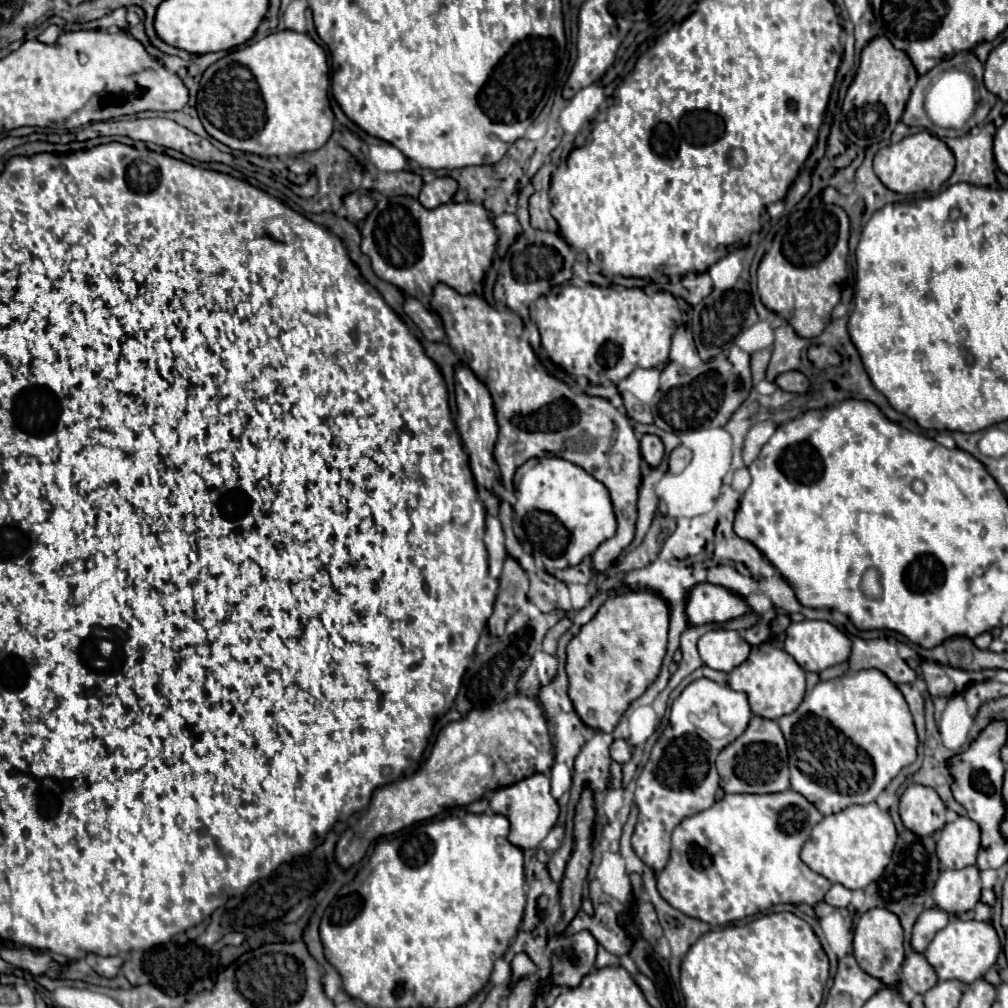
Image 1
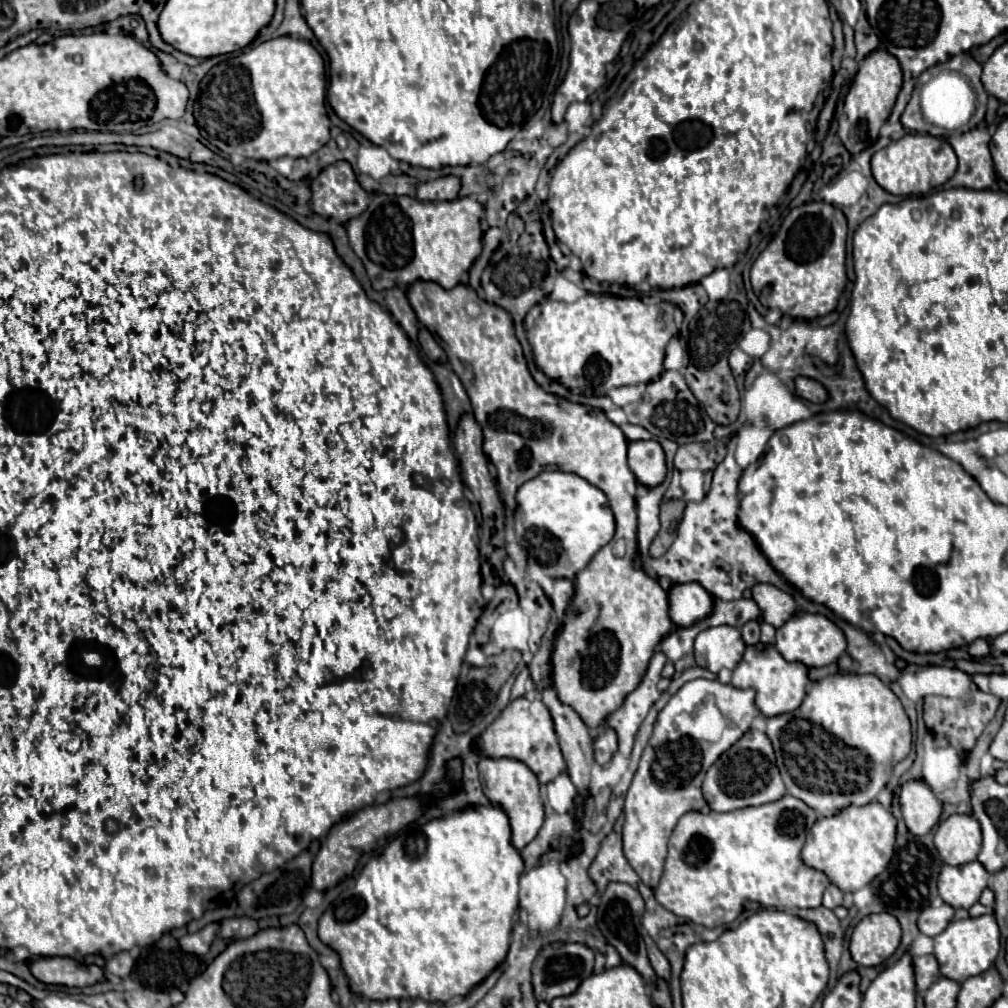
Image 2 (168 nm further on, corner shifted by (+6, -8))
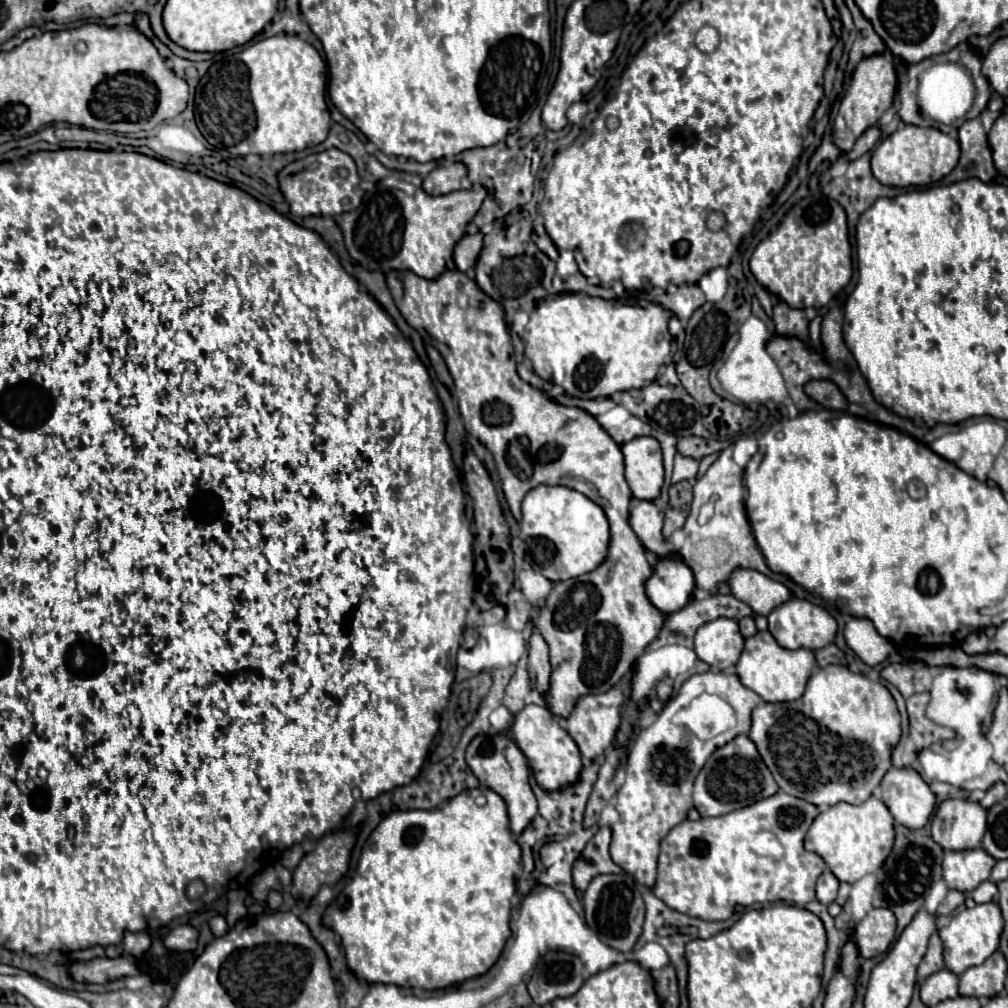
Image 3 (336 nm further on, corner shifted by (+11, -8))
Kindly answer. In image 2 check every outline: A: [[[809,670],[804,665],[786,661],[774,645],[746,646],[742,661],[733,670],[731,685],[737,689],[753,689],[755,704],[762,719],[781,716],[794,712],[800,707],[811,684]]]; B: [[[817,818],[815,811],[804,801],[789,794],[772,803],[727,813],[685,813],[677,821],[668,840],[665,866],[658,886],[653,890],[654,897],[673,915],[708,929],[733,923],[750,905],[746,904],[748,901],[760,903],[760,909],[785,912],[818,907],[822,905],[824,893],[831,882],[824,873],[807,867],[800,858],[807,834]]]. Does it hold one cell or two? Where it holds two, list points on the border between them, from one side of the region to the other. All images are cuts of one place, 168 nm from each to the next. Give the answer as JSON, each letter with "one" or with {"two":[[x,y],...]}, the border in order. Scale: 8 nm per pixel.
{"A":"one","B":"one"}

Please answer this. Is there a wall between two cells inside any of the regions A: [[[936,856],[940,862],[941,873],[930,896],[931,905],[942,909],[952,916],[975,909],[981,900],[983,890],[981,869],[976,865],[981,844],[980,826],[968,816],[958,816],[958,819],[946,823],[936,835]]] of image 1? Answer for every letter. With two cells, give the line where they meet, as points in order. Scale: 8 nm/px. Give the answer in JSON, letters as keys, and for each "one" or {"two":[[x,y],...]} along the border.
{"A":{"two":[[975,864],[969,864],[963,868],[943,868],[941,870]]}}

